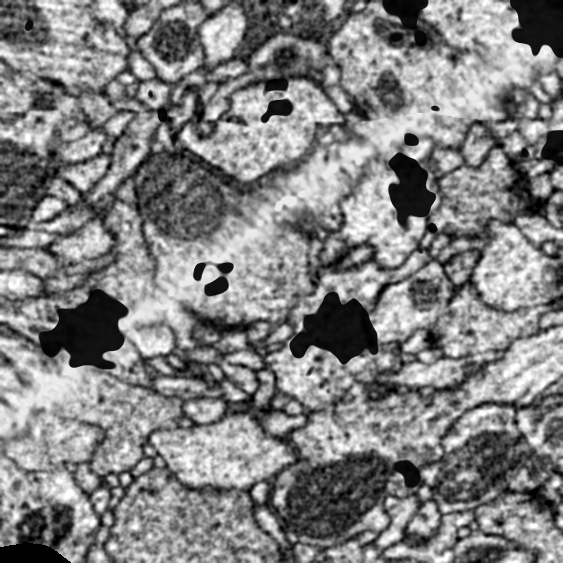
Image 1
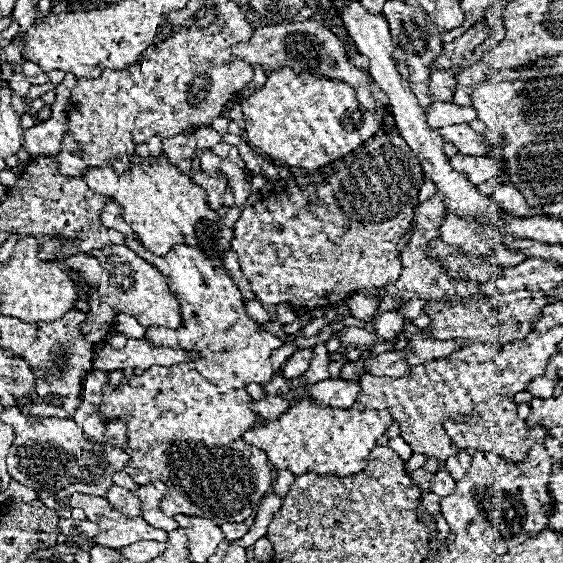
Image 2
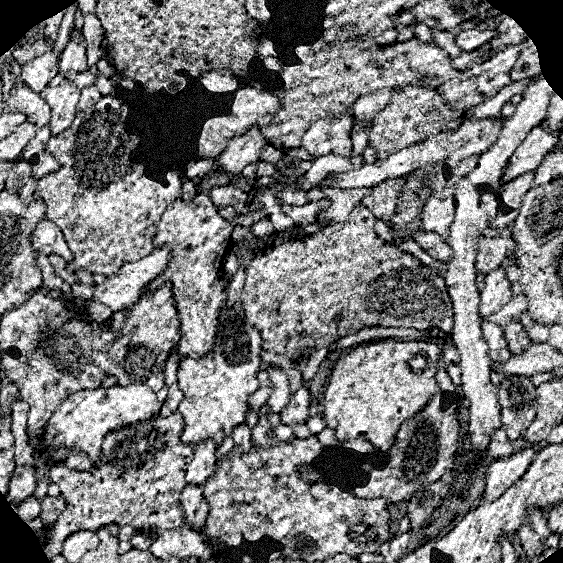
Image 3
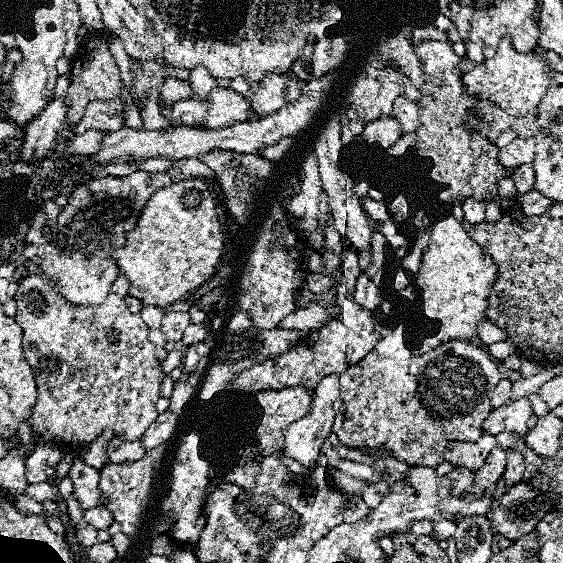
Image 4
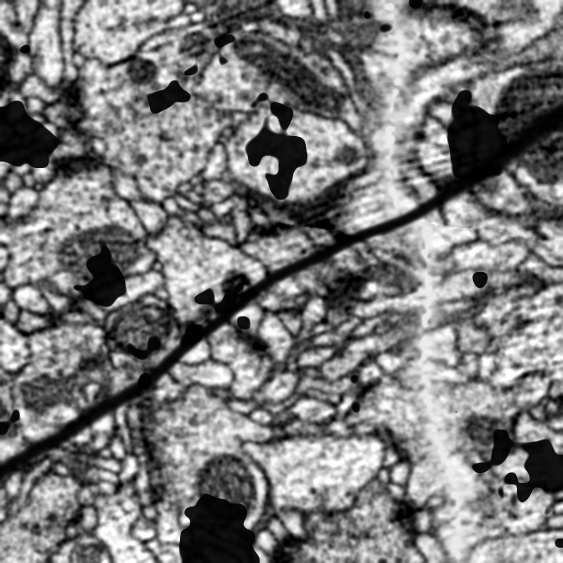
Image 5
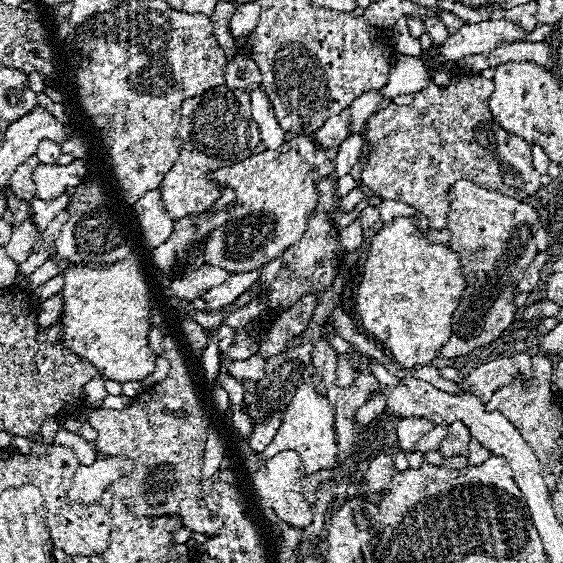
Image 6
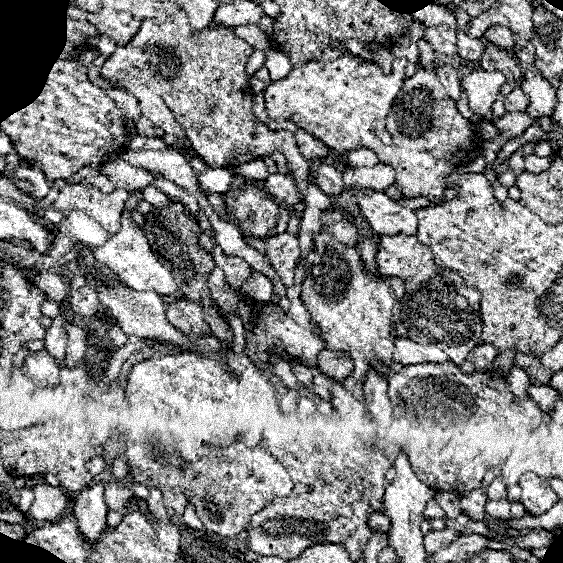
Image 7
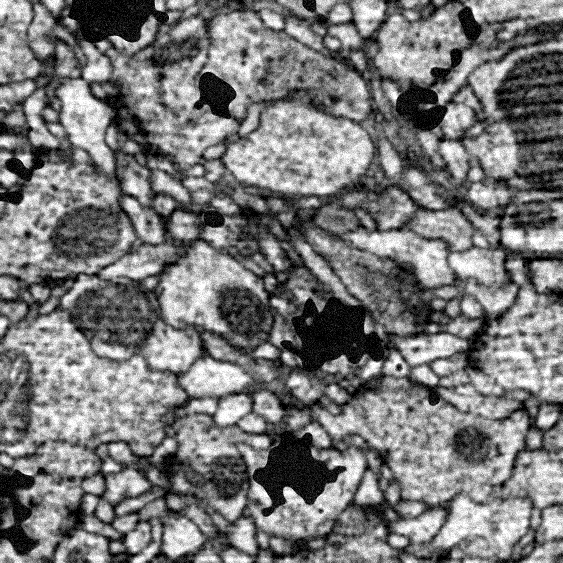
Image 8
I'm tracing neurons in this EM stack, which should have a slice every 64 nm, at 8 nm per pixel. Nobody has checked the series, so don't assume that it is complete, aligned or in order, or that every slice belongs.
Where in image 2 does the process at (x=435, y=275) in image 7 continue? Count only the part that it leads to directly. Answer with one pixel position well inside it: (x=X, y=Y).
(x=129, y=285)

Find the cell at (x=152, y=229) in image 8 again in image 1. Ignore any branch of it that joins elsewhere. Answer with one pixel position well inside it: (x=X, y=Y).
(x=447, y=160)

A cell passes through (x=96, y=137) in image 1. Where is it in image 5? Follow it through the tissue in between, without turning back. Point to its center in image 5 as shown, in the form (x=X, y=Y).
(x=436, y=162)

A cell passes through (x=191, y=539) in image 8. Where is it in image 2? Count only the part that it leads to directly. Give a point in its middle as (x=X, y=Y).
(x=150, y=495)

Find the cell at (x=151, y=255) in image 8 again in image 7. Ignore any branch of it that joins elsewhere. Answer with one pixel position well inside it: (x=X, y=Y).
(x=407, y=350)

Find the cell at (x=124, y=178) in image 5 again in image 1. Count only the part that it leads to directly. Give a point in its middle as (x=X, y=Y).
(x=479, y=142)

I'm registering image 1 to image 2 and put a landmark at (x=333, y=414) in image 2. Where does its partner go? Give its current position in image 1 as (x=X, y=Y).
(x=211, y=433)

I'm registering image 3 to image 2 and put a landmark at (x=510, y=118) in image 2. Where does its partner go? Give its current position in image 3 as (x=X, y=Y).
(x=551, y=277)

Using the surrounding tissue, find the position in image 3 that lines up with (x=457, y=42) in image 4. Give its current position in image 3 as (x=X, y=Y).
(x=426, y=29)

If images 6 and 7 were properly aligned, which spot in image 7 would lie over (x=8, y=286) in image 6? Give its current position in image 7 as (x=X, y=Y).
(x=407, y=37)

